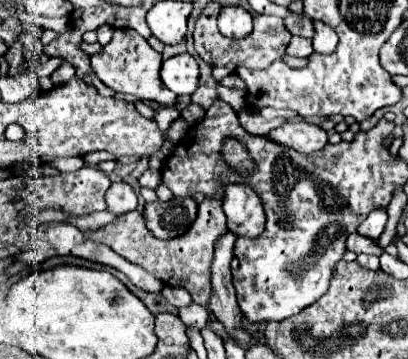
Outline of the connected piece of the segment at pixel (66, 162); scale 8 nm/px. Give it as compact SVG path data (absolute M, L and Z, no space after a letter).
M54 157L52 161L48 161L50 167L58 169L60 173L68 173L68 171L76 171L84 165L82 157Z

